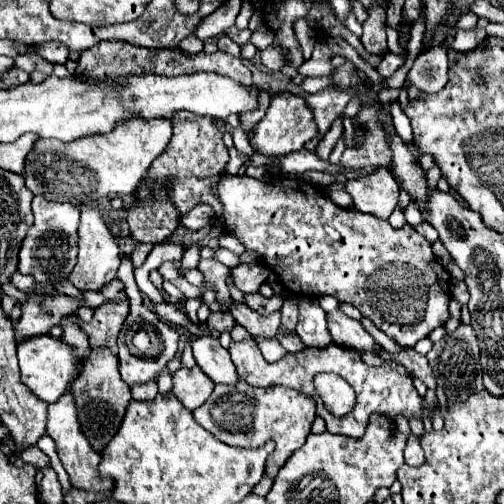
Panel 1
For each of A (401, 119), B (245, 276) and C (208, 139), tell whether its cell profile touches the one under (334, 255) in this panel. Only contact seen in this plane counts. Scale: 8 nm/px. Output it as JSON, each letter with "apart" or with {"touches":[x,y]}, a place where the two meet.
{"A":"apart","B":{"touches":[266,266]},"C":{"touches":[218,200]}}

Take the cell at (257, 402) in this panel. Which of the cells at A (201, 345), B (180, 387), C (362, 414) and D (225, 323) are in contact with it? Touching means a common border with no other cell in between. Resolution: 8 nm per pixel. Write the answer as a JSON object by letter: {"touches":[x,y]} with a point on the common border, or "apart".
{"A":{"touches":[227,384]},"B":{"touches":[205,400]},"C":{"touches":[285,387]},"D":"apart"}

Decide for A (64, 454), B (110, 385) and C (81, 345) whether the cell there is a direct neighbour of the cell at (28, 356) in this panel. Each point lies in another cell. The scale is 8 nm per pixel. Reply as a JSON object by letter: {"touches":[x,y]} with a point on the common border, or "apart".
{"A":{"touches":[59,398]},"B":{"touches":[75,378]},"C":{"touches":[74,349]}}

